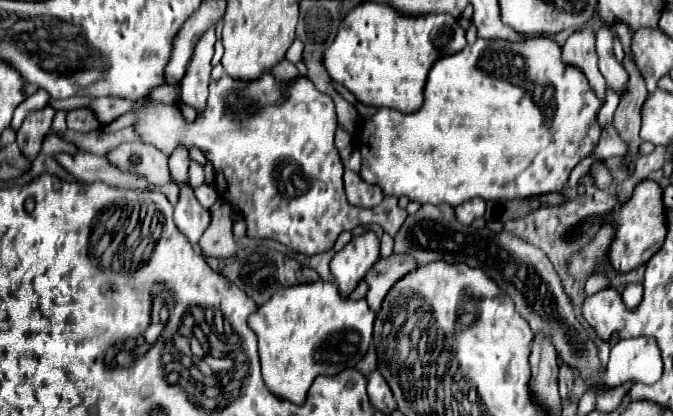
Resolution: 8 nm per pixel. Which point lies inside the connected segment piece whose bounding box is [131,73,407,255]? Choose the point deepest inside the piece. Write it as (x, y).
(272, 151)

